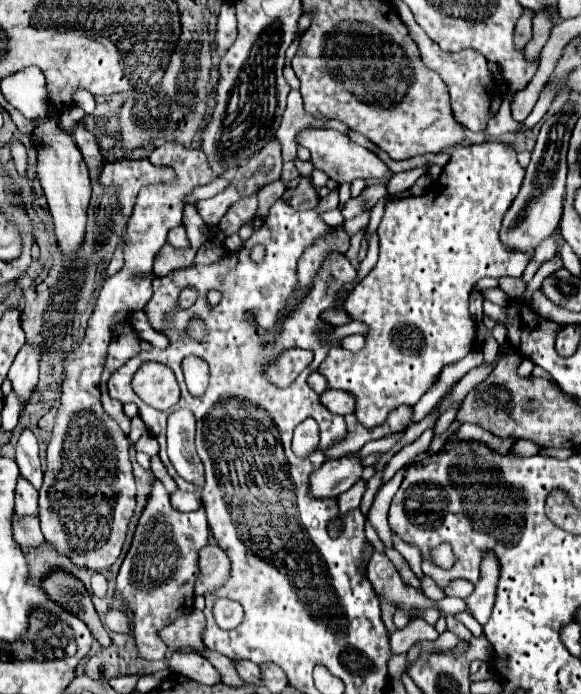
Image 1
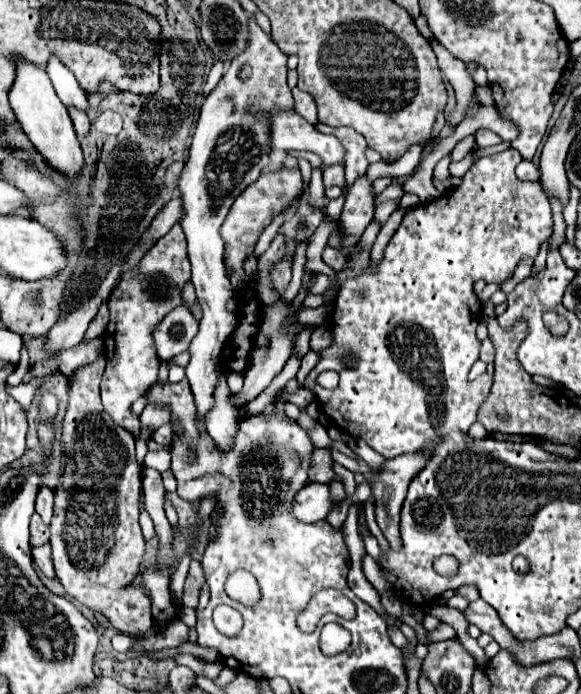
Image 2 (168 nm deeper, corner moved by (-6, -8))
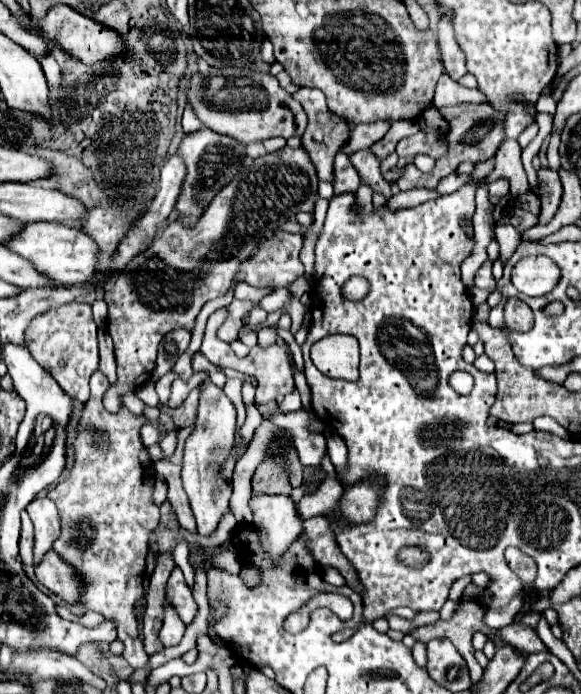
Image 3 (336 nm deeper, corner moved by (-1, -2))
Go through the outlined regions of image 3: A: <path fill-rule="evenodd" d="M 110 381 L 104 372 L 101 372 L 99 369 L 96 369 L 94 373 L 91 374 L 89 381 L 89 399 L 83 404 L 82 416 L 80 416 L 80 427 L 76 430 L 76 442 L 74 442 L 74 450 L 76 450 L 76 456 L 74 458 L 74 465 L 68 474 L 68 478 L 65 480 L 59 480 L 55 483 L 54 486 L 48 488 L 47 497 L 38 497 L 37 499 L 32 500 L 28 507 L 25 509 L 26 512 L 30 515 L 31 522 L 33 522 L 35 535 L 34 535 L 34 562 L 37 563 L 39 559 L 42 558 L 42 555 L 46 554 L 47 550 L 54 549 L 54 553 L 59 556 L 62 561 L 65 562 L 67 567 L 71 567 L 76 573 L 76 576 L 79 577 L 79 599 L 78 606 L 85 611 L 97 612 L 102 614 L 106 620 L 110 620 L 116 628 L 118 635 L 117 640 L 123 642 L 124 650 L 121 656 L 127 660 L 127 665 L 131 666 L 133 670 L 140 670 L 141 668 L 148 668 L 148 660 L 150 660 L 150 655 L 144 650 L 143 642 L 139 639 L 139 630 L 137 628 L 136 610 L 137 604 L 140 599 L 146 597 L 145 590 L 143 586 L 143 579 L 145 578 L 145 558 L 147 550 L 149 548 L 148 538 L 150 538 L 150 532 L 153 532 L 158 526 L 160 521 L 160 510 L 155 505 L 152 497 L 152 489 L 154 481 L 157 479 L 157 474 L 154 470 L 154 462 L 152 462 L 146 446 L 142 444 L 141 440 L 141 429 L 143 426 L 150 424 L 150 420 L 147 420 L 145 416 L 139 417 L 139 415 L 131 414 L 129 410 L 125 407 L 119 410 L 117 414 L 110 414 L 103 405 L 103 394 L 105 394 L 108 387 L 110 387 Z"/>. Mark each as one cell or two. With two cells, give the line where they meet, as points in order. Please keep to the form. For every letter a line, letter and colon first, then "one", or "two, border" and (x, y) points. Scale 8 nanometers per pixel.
A: two, border (46, 497), (54, 502), (58, 514), (58, 536), (53, 542), (53, 548)

